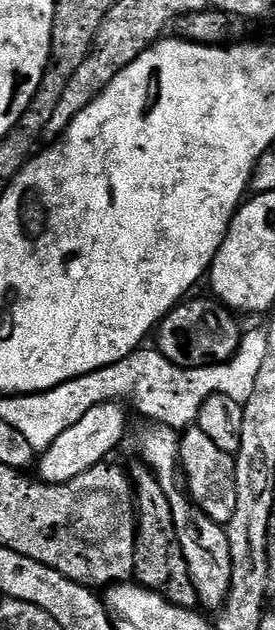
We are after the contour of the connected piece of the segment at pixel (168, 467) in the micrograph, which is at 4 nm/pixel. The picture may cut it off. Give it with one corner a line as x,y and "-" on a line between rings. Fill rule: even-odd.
151,421
138,435
138,451
142,454
141,462
157,475
158,483
170,499
183,560
188,561
188,573
192,577
192,585
195,586
196,599
207,607
207,612
221,612
226,606
226,598
232,585
232,549
228,545
225,526
213,523
203,511
198,510
191,496
184,490
184,479
180,474
182,444
179,432
165,427
163,423

